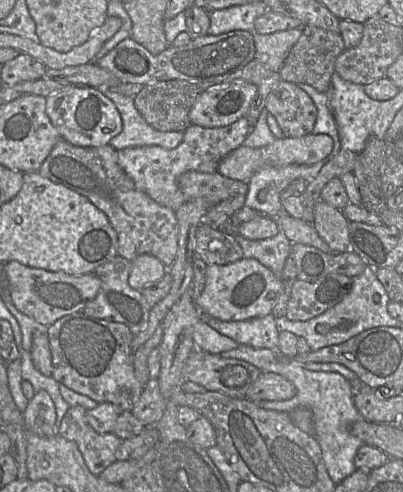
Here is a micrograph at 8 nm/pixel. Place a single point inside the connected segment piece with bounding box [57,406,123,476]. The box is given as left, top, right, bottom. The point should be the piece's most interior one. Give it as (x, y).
(98, 450)

